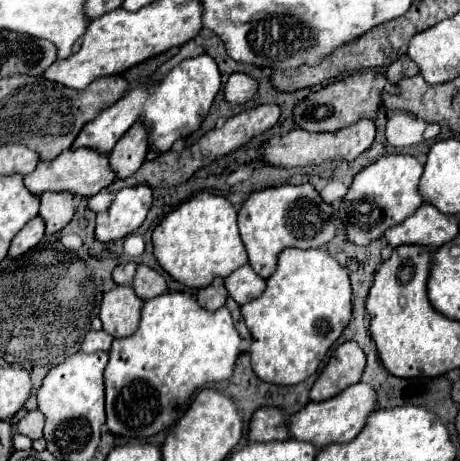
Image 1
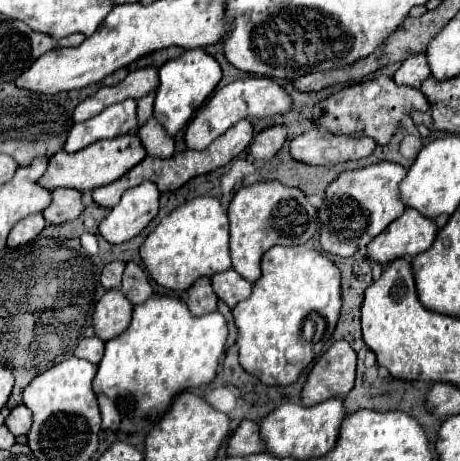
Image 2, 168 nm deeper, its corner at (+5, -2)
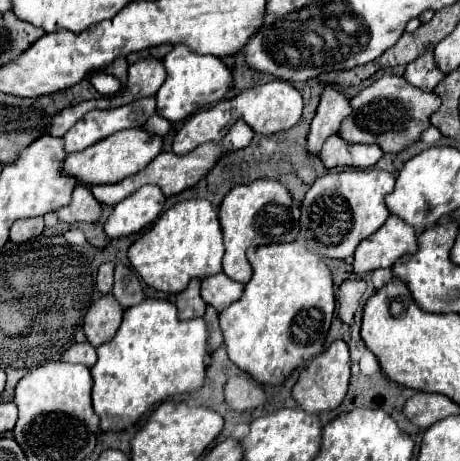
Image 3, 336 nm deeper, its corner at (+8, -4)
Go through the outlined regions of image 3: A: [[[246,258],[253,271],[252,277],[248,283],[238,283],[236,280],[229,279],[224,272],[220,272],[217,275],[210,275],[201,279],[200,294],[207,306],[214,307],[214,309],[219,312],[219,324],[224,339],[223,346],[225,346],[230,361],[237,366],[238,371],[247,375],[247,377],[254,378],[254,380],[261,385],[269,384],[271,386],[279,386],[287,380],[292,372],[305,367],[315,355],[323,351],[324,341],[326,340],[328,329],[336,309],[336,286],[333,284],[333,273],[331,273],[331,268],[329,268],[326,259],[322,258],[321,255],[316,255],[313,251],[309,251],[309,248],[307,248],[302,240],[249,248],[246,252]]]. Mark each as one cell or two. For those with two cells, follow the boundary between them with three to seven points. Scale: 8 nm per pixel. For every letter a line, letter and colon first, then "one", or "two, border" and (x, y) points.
A: two, border (244, 284), (240, 296), (219, 312)

